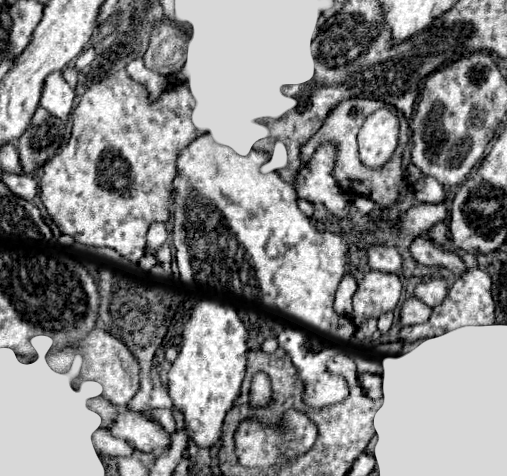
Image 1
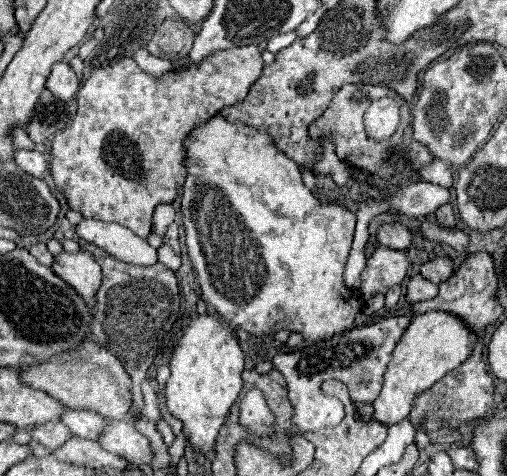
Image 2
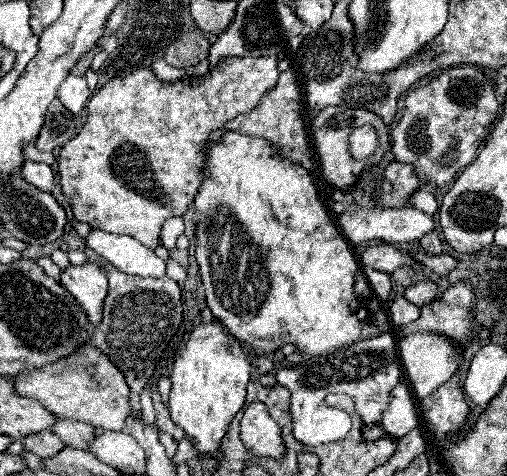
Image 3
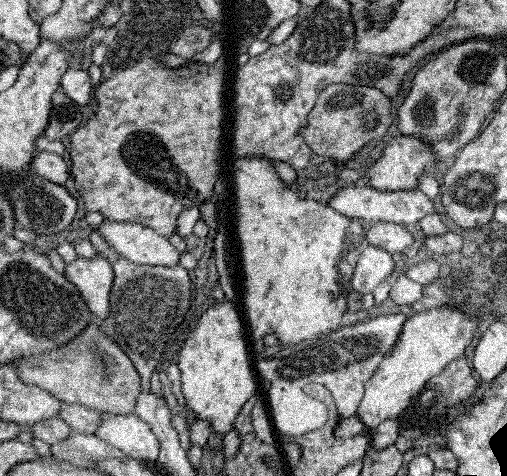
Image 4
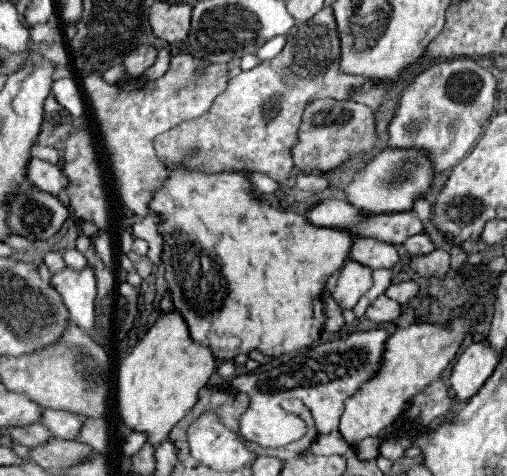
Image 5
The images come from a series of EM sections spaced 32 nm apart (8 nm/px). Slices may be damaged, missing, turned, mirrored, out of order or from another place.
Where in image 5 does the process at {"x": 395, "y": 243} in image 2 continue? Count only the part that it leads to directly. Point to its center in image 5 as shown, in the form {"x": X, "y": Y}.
{"x": 377, "y": 255}

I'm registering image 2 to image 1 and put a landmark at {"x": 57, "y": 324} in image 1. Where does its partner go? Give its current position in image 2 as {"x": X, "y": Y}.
{"x": 53, "y": 339}

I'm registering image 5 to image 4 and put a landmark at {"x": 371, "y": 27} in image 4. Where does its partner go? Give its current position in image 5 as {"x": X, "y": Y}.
{"x": 360, "y": 43}

